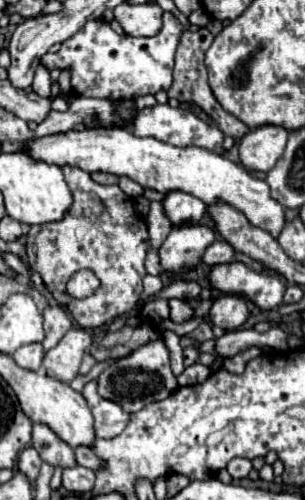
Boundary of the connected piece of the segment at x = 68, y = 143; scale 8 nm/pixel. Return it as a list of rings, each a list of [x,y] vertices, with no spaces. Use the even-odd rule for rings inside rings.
[[[95,127],[35,139],[35,143],[29,143],[25,153],[29,153],[33,159],[43,159],[49,165],[75,165],[87,173],[105,171],[127,175],[143,189],[155,189],[161,193],[185,191],[203,199],[207,205],[219,201],[227,203],[241,211],[253,227],[259,227],[273,237],[279,237],[285,227],[285,207],[271,197],[271,189],[265,179],[251,175],[243,165],[229,161],[225,155],[193,145],[175,147],[153,137],[135,137],[129,129],[123,127]]]

